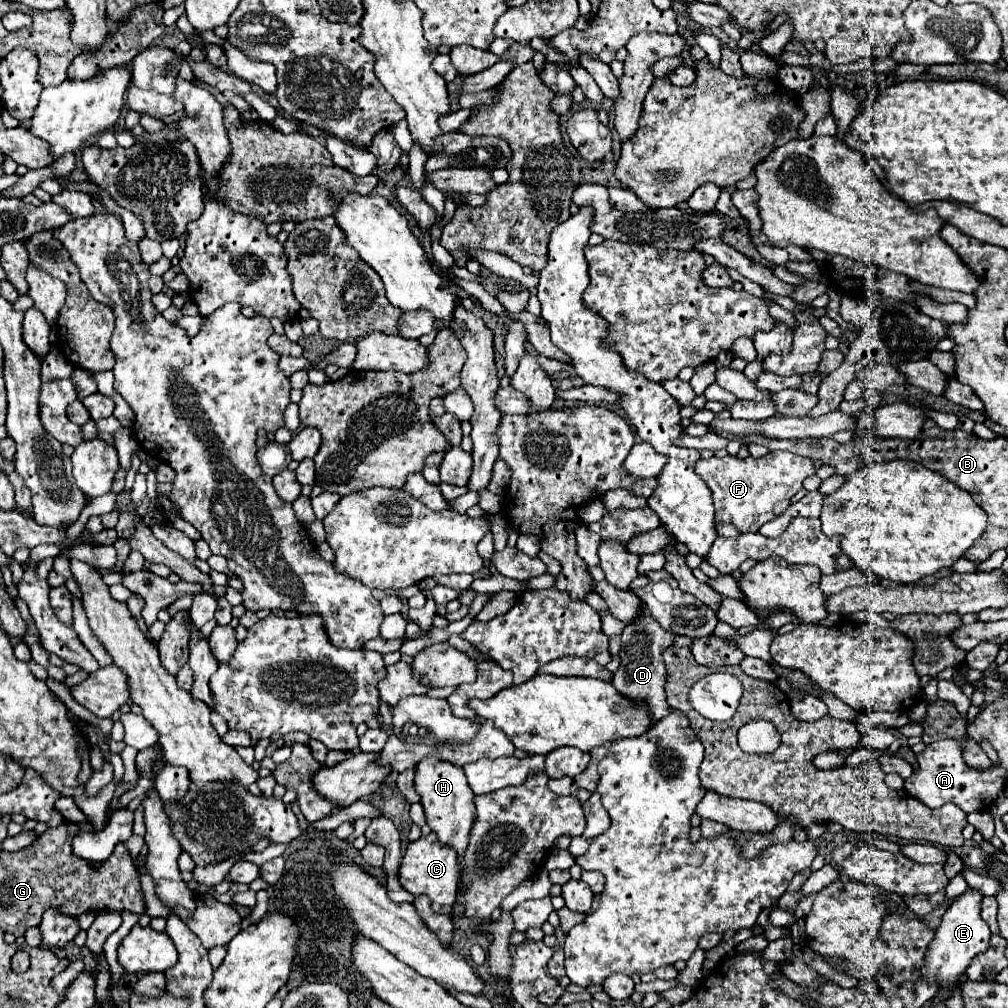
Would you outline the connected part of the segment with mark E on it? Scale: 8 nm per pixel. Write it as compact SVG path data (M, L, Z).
M966 889L966 893L962 893L950 907L948 911L942 915L942 923L934 933L934 939L928 947L926 953L926 961L922 967L922 977L930 983L938 985L938 993L934 995L932 1003L938 1005L946 999L952 997L952 993L958 989L960 977L966 973L970 961L978 955L984 953L990 945L990 929L988 925L982 921L980 917L980 901L982 901L982 893L978 889Z

